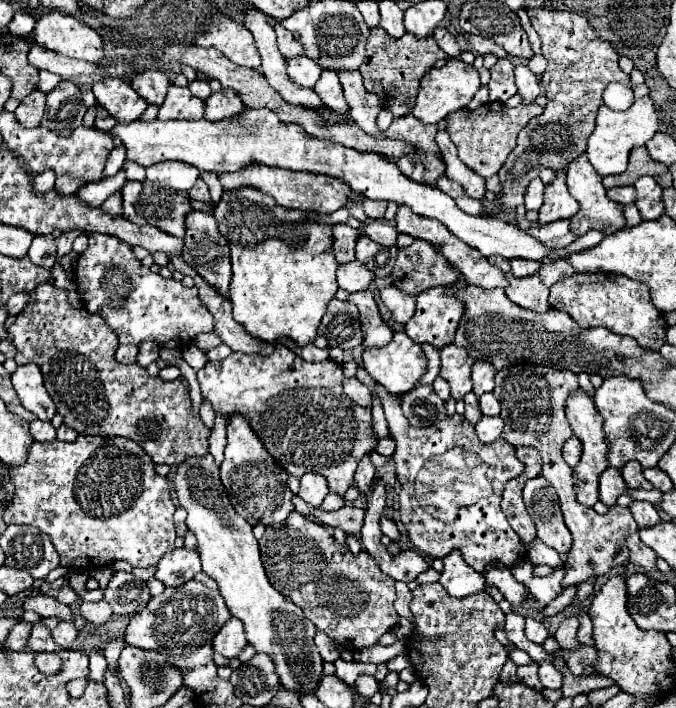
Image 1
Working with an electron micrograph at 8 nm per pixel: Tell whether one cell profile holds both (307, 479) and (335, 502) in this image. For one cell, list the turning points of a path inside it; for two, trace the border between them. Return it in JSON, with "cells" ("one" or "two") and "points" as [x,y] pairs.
{"cells":"two","points":[[317,508],[322,504],[322,502],[324,501],[329,492]]}

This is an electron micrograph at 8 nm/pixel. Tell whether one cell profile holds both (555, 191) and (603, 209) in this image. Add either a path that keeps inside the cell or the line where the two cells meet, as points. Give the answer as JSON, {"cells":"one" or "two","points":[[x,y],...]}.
{"cells":"two","points":[[567,169],[567,185],[570,194],[578,201],[579,204],[578,213],[569,219]]}

